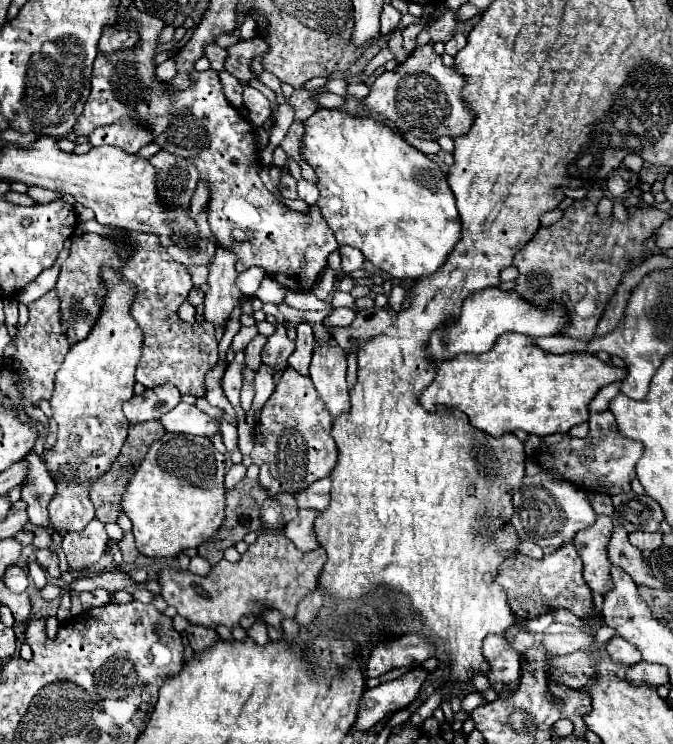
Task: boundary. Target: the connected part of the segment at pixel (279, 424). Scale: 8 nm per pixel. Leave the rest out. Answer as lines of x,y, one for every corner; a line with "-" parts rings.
286,368
282,378
268,398
260,412
260,424
254,428
254,450
250,454
252,462
260,468
258,482
268,492
266,502
262,504
262,522
264,528
282,530
282,510
278,504
278,494
298,494
308,484
330,476
338,462
336,442
330,434
332,416
324,410
324,404
318,400
318,392
308,376
300,376
294,368

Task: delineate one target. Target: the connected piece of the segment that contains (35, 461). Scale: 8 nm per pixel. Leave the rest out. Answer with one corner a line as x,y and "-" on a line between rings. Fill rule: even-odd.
30,450
30,454
24,456
24,462
28,466
28,472
20,486
22,486
22,502
28,504
26,508
28,520
38,526
50,526
46,506
52,500
54,490
56,490
54,480
46,472
42,458
34,450

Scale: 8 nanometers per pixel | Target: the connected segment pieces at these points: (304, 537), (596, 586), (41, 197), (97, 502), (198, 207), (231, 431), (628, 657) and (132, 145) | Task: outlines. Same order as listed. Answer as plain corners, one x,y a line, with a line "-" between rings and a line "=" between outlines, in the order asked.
300,510
298,516
284,526
284,534
302,552
310,552
310,550
318,548
318,542
314,538
314,530
312,530
316,516
318,516
316,510
=
598,514
596,522
590,528
584,528
574,536
574,546
584,562
584,580
592,590
600,594
606,594
612,586
610,580
612,564
606,556
606,544
610,536
612,518
606,514
=
28,188
28,192
26,192
26,194
28,194
28,196
32,196
36,202
54,202
54,200
62,198
62,196
60,196
60,192
46,190
46,188
=
150,420
150,422
146,422
146,424
130,424
130,428
128,428
128,438
126,438
126,444
122,446
122,452
120,452
118,460
112,464
108,472
100,476
98,480
94,480
94,484
92,484
92,488
90,488
90,498
92,498
94,506
96,506
96,518
98,518
98,520
102,520
104,524
118,520
118,514
122,512
122,508
120,508
122,492
126,490
128,480
130,480
137,471
140,462
144,460
144,456
146,456
150,444
152,444
154,440
158,440
164,432
166,432
166,430
162,428
162,422
158,422
158,420
=
200,180
198,188
196,188
194,196
192,196
192,202
190,202
190,218
196,220
196,216
206,208
206,202
208,202
208,188
=
222,422
222,438
224,438
224,444
226,444
228,452
234,452
238,448
238,432
236,432
236,426
232,426
228,422
=
618,634
606,644
606,650
608,650
610,658
614,662
620,662
622,666
632,666
632,664
638,664
642,660
638,648
634,648
634,644
622,640
=
116,122
110,126
96,128
90,136
92,146
102,146
102,144
112,144
122,148
128,154
136,154
142,146
150,144
152,136
146,128
140,128
138,124
130,122

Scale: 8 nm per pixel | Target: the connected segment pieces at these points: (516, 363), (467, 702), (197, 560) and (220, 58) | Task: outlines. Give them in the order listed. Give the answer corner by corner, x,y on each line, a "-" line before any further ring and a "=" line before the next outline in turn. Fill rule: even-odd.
502,334
496,346
480,356
456,356
452,360
444,360
438,364
436,376
432,384
422,392
420,404
428,412
436,412
438,406
456,408
470,418
470,424
482,432
492,434
494,438
504,436
506,432
524,430
528,434
544,432
538,436
548,434
566,434
572,426
588,420
588,404
596,396
602,386
610,382
622,380
626,376
624,370
610,366
588,352
570,352
570,354
548,354
540,350
528,336
524,334
=
472,692
472,694
468,694
466,698
462,698
462,708
464,708
466,712
472,712
472,710
476,710
476,708
482,706
482,704
486,704
486,700
484,700
484,696
478,694
478,692
=
194,556
192,562
190,562
190,572
192,574
200,574
200,576
206,576
210,572
210,564
202,558
202,556
=
210,42
210,44
206,46
204,56
210,60
210,68
214,68
216,72
224,70
224,58
226,58
226,50
224,50
224,48
220,48
216,42

